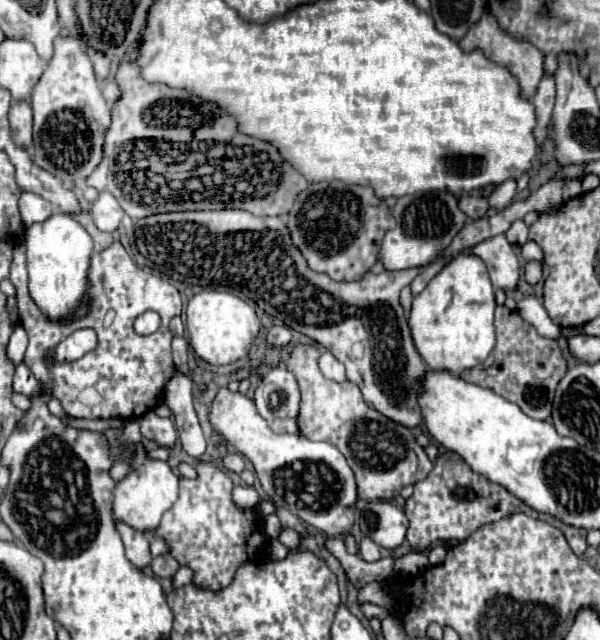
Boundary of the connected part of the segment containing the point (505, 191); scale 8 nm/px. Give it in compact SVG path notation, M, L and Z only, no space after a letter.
M507 179L507 181L503 181L503 183L491 193L491 197L489 197L493 209L497 209L497 211L505 209L505 207L513 201L515 191L517 191L517 183L515 183L515 179Z

